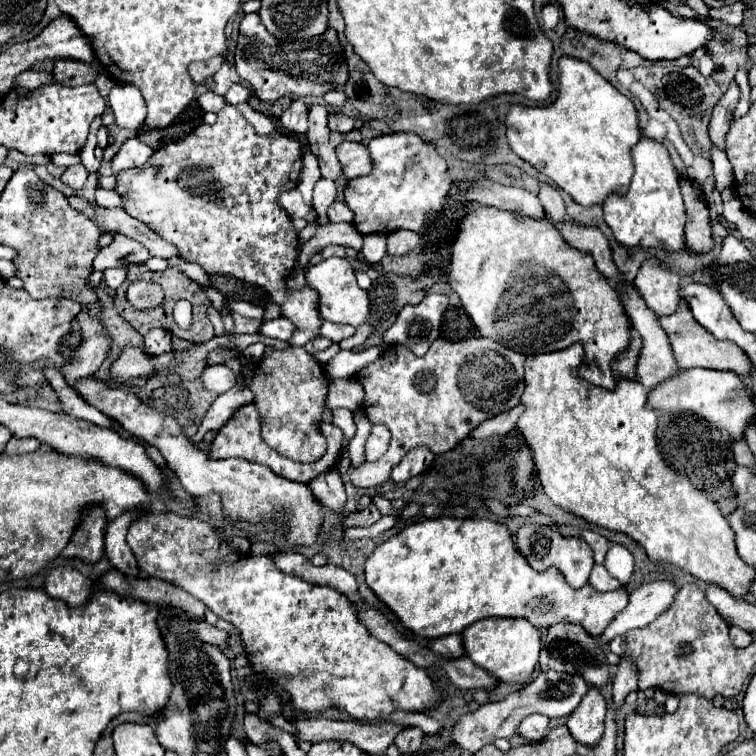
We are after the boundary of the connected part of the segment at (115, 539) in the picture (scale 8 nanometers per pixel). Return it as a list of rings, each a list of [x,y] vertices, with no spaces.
[[[128,512],[128,516],[122,514],[120,518],[110,520],[108,530],[106,530],[106,556],[112,562],[112,566],[116,570],[120,570],[126,578],[138,578],[140,576],[136,558],[126,544],[128,526],[130,526],[130,522],[134,522],[138,518],[140,518],[140,514],[136,514],[136,512]]]

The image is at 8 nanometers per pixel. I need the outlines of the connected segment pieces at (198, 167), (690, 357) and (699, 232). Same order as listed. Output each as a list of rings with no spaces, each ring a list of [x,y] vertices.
[[[227,104],[217,113],[214,126],[202,124],[184,140],[156,150],[142,168],[120,172],[116,192],[120,192],[124,198],[124,210],[148,224],[164,240],[176,244],[184,260],[200,264],[208,274],[232,276],[262,286],[270,298],[282,306],[282,316],[298,326],[290,344],[304,346],[318,336],[322,324],[316,306],[318,294],[312,288],[302,288],[292,294],[286,290],[286,276],[296,266],[298,234],[290,216],[276,202],[282,192],[296,188],[300,170],[302,152],[298,140],[278,138],[278,134],[258,136],[252,124],[233,105]]]
[[[682,300],[678,310],[672,314],[672,316],[664,316],[664,318],[658,318],[658,324],[666,330],[668,338],[670,338],[670,344],[672,344],[672,350],[674,350],[674,356],[676,356],[676,362],[682,370],[688,370],[688,368],[712,368],[712,370],[732,370],[736,372],[742,380],[744,380],[744,386],[748,388],[748,392],[754,392],[752,390],[752,378],[750,378],[750,372],[754,370],[752,368],[752,362],[748,362],[748,358],[744,356],[744,350],[740,350],[734,342],[730,340],[718,340],[714,338],[708,330],[704,330],[700,324],[696,324],[688,304]]]
[[[680,180],[682,184],[682,196],[686,204],[686,244],[696,254],[706,254],[714,248],[712,240],[712,228],[710,228],[710,214],[708,206],[698,198],[696,186],[688,180]]]

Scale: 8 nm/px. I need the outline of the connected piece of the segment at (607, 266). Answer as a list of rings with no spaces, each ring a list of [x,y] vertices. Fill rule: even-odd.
[[[574,222],[556,224],[556,228],[562,232],[568,244],[572,244],[578,250],[590,252],[594,256],[596,268],[600,274],[608,276],[608,280],[620,280],[620,272],[616,264],[612,262],[612,252],[606,236],[598,228],[586,228]]]

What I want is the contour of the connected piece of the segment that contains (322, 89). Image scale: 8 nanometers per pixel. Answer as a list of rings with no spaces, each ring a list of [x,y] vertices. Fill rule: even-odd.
[[[246,14],[240,22],[240,36],[236,46],[236,72],[242,80],[246,80],[252,86],[254,96],[258,100],[270,104],[284,96],[324,96],[326,92],[348,82],[348,64],[344,48],[334,28],[328,28],[324,34],[308,40],[280,42],[264,28],[258,14]]]

